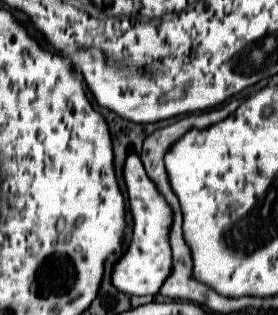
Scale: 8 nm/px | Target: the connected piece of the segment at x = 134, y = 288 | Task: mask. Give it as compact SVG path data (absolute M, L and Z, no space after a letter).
M131 154L127 158L123 174L133 214L133 238L127 254L123 254L123 258L113 268L113 284L129 296L155 296L161 290L161 282L169 278L169 272L173 268L173 256L167 238L173 224L173 210L169 210L169 204L165 204L165 196L161 196L153 180L149 180L137 154Z

